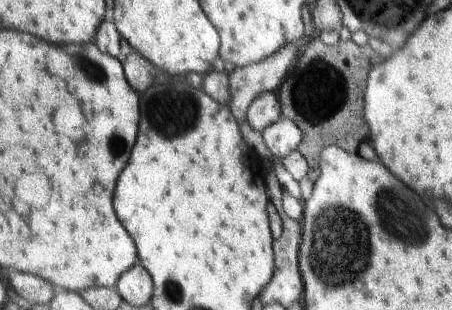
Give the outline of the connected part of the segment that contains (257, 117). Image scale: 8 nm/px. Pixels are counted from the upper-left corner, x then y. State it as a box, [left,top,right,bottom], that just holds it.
[247,92,282,134]

